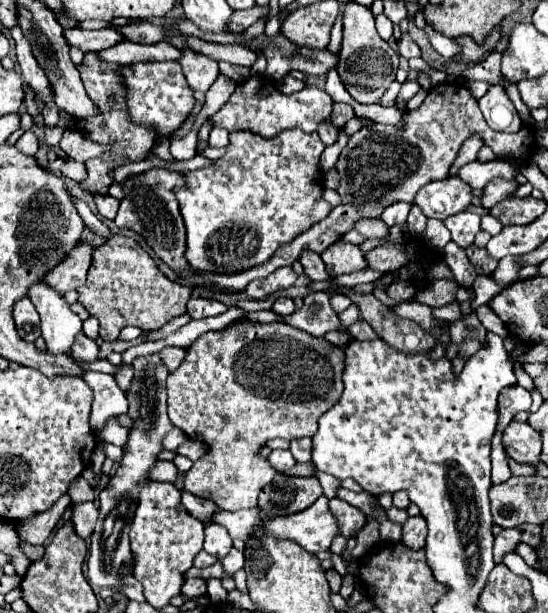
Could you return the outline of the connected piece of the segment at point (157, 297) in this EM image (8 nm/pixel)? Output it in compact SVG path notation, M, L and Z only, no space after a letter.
M113 234L107 238L107 242L93 250L93 264L87 274L87 282L83 288L79 288L79 302L87 308L91 316L99 320L99 336L107 342L117 340L119 332L125 326L139 326L143 332L159 330L163 324L167 324L171 318L185 314L185 304L191 296L191 288L183 286L179 282L169 280L165 274L159 272L153 258L129 236Z

